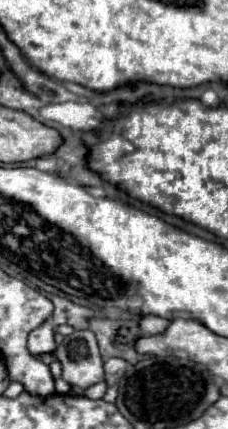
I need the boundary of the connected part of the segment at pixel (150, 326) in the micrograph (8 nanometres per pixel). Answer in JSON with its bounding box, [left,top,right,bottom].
[141,315,169,335]

